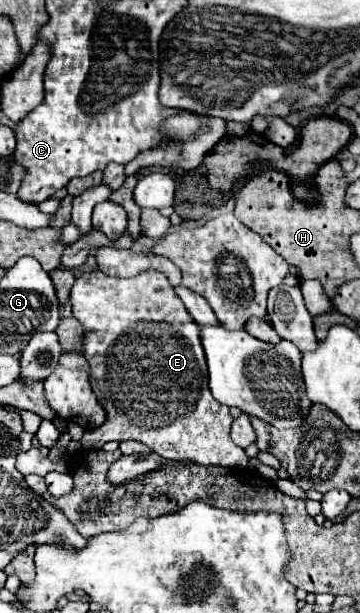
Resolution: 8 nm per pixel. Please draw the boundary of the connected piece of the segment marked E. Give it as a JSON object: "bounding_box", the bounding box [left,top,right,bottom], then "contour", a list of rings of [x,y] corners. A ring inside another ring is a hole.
{"bounding_box":[70,270,248,468],"contour":[[[100,270],[84,272],[70,290],[70,304],[74,318],[84,326],[82,354],[90,362],[90,380],[102,392],[100,402],[108,416],[100,428],[82,436],[84,448],[102,448],[110,440],[138,440],[166,460],[190,460],[194,464],[222,464],[230,468],[248,466],[248,456],[230,438],[232,416],[228,406],[210,394],[198,324],[188,318],[182,300],[160,272],[146,270],[134,278],[114,278]]]}

